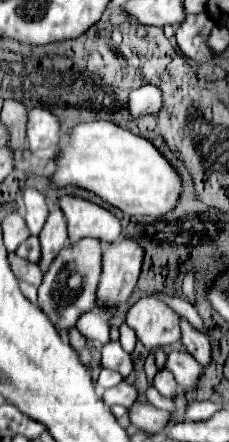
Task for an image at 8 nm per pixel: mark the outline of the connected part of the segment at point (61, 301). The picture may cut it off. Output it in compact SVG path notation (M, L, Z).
M83 238L77 244L63 248L39 286L39 308L47 314L59 332L73 328L81 314L95 310L95 292L101 276L101 242Z

